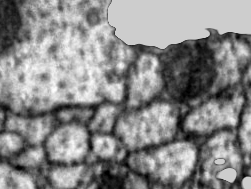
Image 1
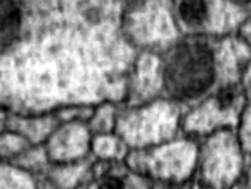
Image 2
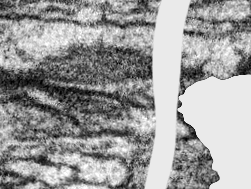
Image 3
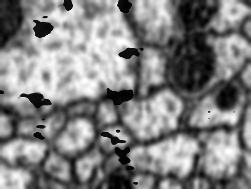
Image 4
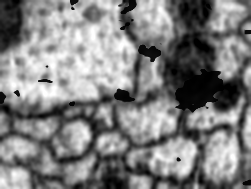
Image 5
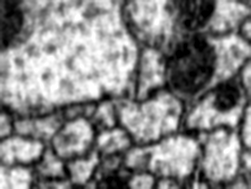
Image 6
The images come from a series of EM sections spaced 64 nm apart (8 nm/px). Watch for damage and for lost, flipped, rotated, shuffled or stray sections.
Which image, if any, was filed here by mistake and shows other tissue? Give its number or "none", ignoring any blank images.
3

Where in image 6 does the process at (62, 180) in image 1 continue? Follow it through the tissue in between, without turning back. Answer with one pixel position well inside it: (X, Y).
(80, 170)

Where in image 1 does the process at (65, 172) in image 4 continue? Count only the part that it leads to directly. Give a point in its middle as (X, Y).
(30, 157)

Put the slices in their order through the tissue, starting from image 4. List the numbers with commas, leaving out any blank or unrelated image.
4, 6, 5, 2, 1

